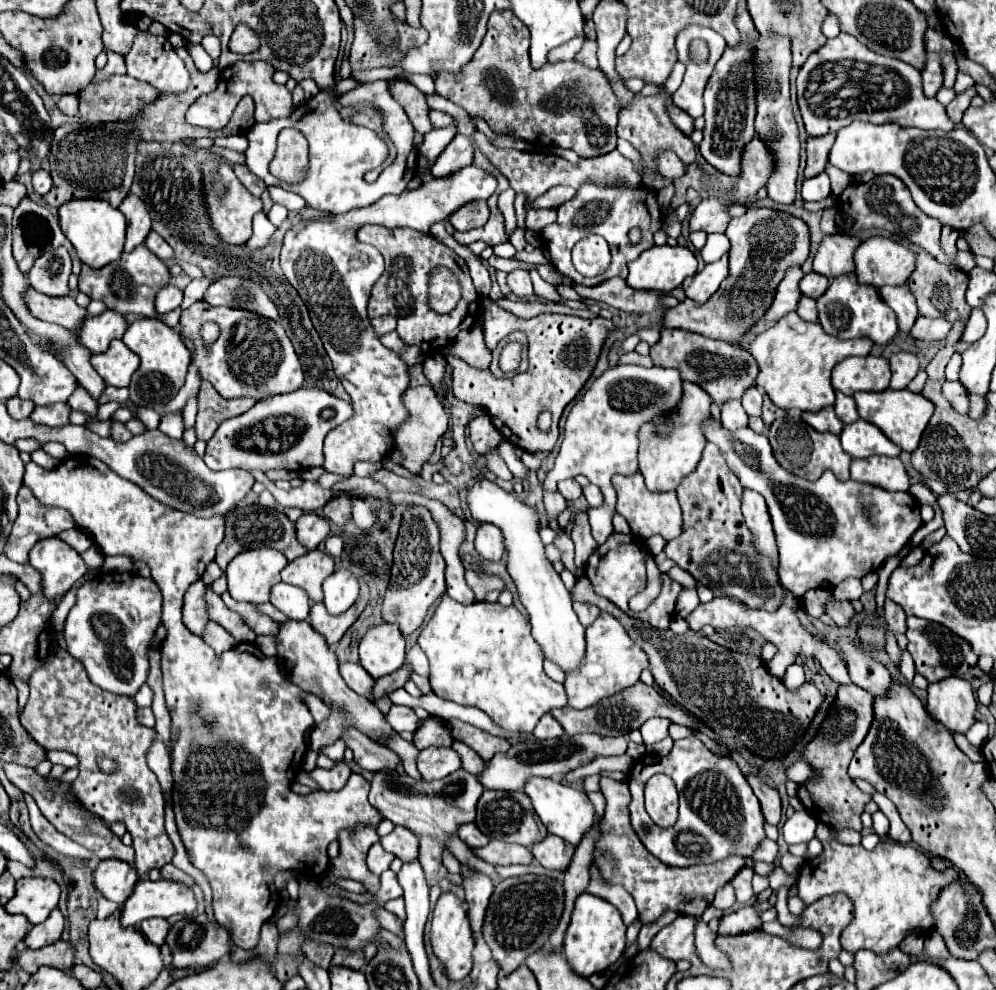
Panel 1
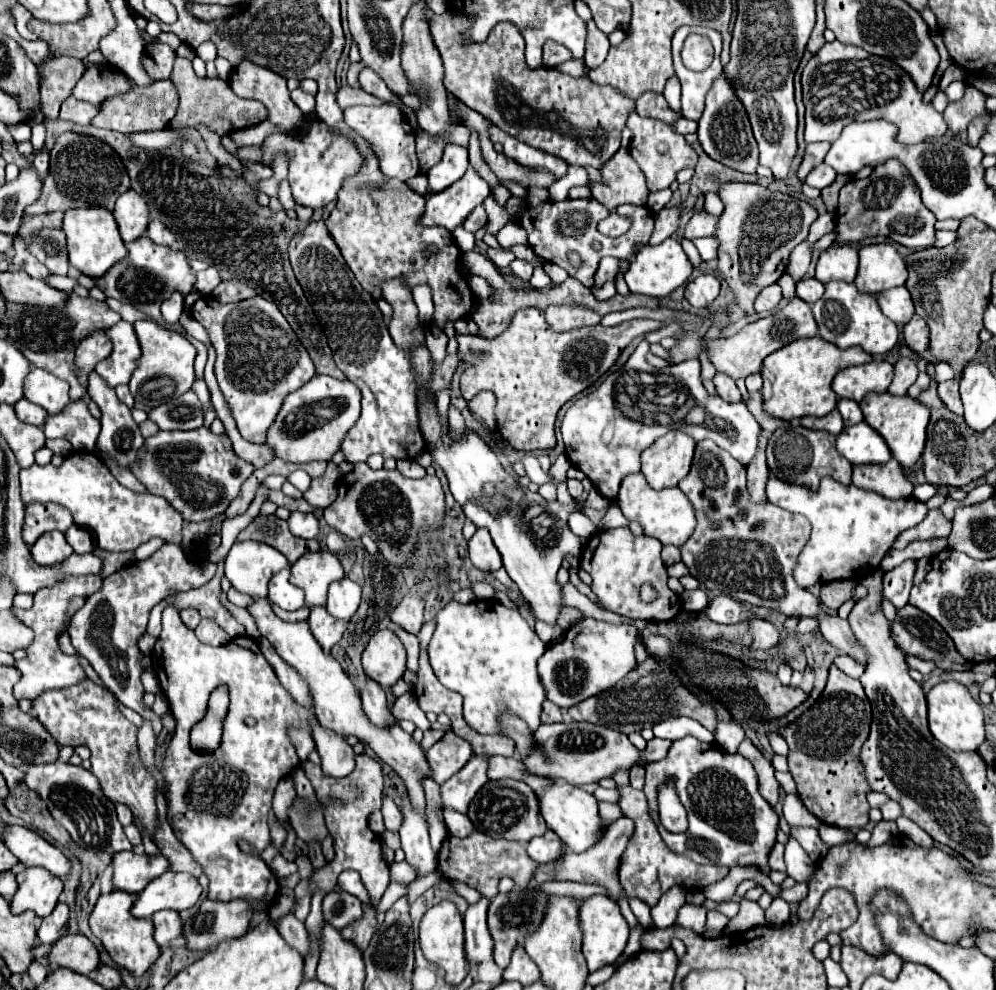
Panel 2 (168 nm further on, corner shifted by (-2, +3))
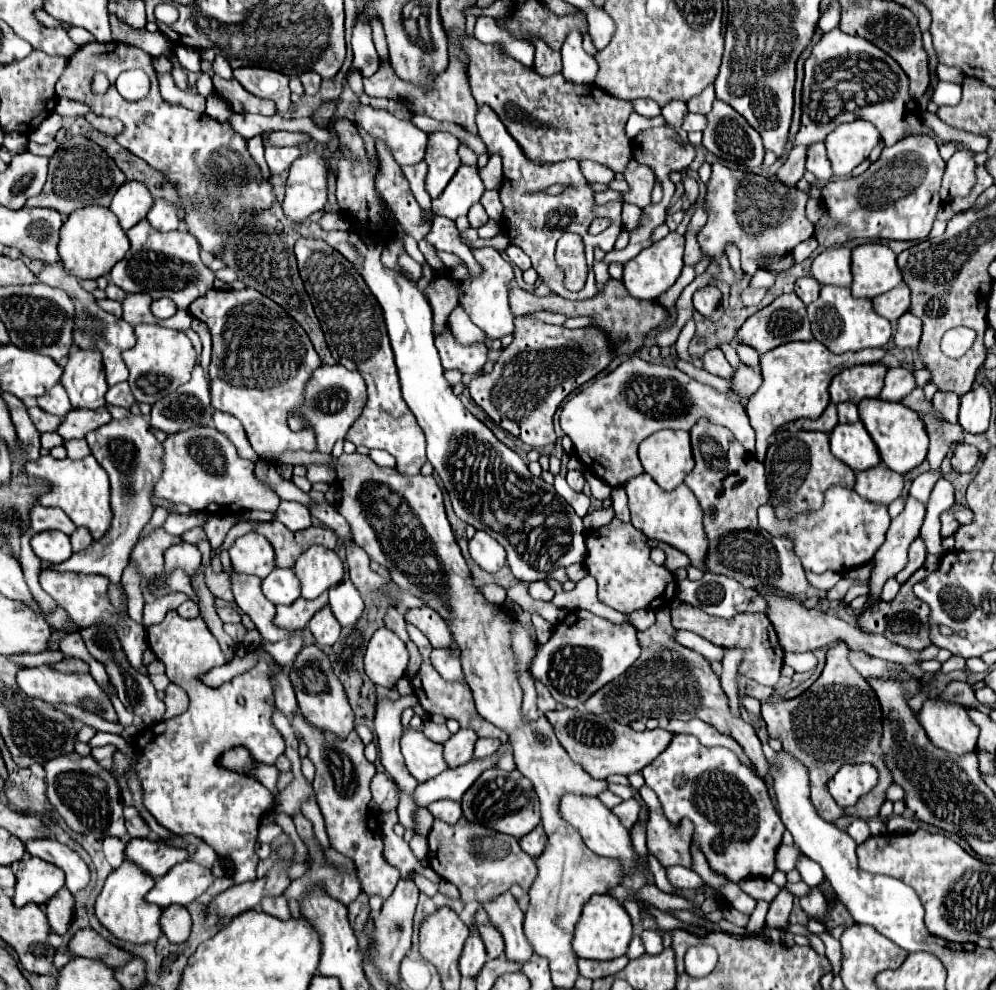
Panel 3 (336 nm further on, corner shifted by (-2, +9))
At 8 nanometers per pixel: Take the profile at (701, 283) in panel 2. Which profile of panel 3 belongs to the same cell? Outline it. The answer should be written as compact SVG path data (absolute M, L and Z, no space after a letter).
M710 283L710 285L706 285L706 287L702 287L702 289L698 289L698 291L694 293L694 309L696 309L700 315L710 317L710 315L718 309L720 299L722 299L720 289Z

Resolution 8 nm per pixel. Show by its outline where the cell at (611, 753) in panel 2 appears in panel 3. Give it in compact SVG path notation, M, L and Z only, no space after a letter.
M558 709L546 713L552 723L558 741L572 757L574 763L582 765L594 779L606 779L608 775L620 773L630 775L652 763L668 747L672 741L672 733L666 729L644 729L634 731L630 725L620 725L618 721L610 721L610 717L598 717L592 713L584 713L578 709Z

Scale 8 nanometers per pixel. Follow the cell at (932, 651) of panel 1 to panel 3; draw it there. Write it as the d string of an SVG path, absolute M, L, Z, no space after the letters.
M934 555L926 557L926 563L902 585L902 589L898 591L898 595L892 601L878 601L874 605L868 605L860 615L858 615L858 627L864 633L876 633L876 635L884 635L886 639L894 641L896 645L902 645L906 649L914 649L914 651L922 651L930 645L930 637L928 637L928 605L922 603L914 593L912 587L914 583L926 579L926 575L930 575L934 569L938 569L940 559Z

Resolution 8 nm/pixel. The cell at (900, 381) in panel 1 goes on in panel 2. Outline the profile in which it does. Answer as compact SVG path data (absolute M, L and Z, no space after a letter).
M902 357L898 359L898 363L894 365L894 381L888 387L888 393L892 395L906 395L908 387L916 381L918 377L918 367L910 357Z

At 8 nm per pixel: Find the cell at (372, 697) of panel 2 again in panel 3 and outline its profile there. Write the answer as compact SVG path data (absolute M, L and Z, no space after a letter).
M406 695L398 701L390 701L390 699L380 699L378 705L376 705L376 719L374 719L374 731L378 735L378 747L380 747L380 759L382 759L382 765L384 769L390 773L390 777L396 781L396 785L402 789L402 795L400 795L400 805L398 805L398 817L400 817L400 823L406 827L406 829L414 829L414 813L416 813L416 805L412 801L412 791L416 789L418 781L408 773L406 765L404 765L404 757L400 753L400 737L402 737L402 723L400 723L400 715L402 715L402 709L406 707L414 707L418 703L416 695Z

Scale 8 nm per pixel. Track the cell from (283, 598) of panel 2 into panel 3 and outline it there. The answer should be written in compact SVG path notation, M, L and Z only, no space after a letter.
M274 569L262 579L262 593L274 605L290 605L300 597L300 581L292 569Z

